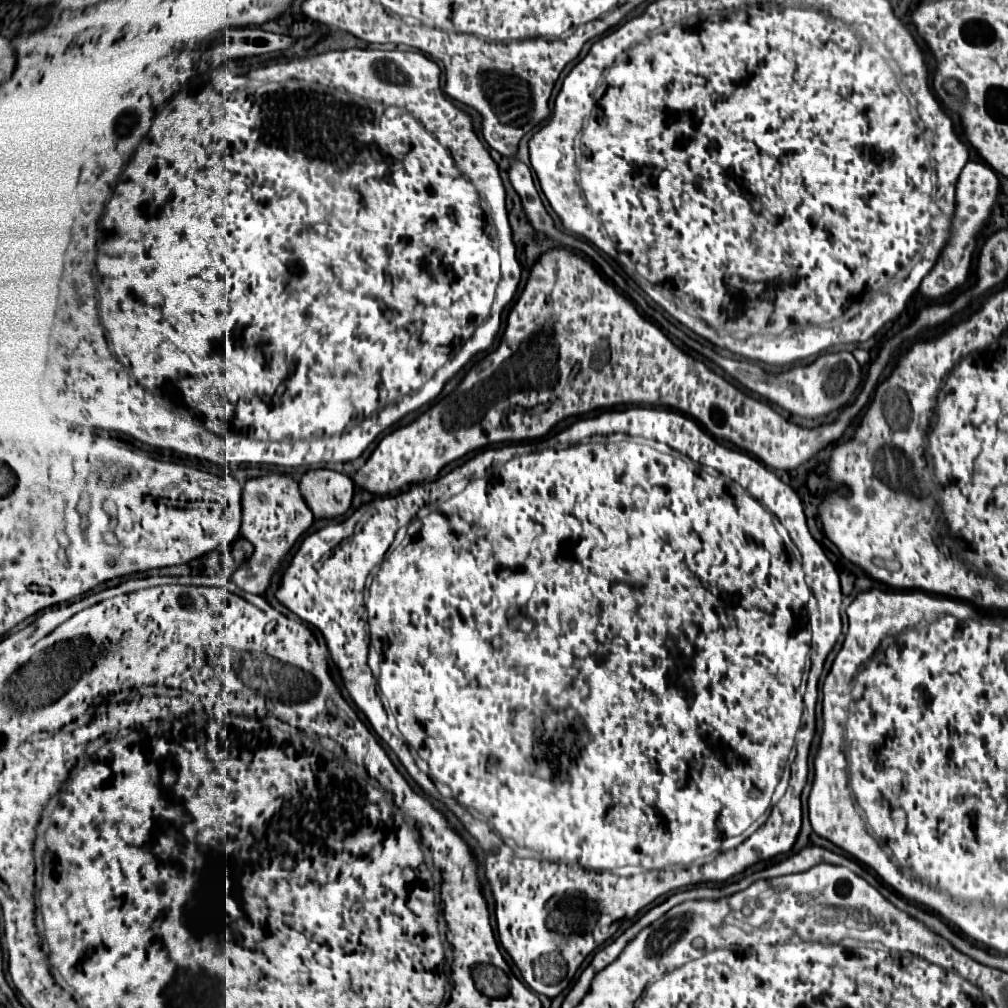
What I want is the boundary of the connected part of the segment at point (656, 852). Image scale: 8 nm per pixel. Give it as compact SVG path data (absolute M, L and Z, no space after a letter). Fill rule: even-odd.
M630 406L623 411L610 409L604 410L598 417L580 419L560 432L561 449L558 449L556 445L548 447L548 439L544 443L532 443L532 447L531 444L522 443L522 445L507 444L506 446L498 447L498 449L486 449L477 454L476 457L472 457L470 461L466 461L463 465L453 469L448 475L432 482L414 484L406 493L400 493L396 497L378 497L378 499L362 505L358 511L354 511L354 515L348 521L330 523L330 525L322 527L320 531L308 535L302 541L302 545L298 547L298 551L296 551L294 559L290 561L288 569L284 571L284 577L282 577L280 589L276 591L276 597L292 613L296 613L298 617L302 617L308 623L314 623L314 627L318 627L322 631L322 635L326 637L326 643L330 647L334 663L340 667L340 673L342 673L342 679L344 679L344 685L346 685L350 697L354 699L354 703L358 705L358 709L368 717L368 721L374 727L374 731L378 733L378 737L396 753L398 759L402 761L402 765L406 767L406 771L412 775L412 779L422 787L423 791L428 796L435 797L444 802L448 806L448 809L456 813L456 817L466 825L466 829L472 833L472 837L478 839L480 847L486 851L486 879L490 881L490 885L494 889L494 895L498 895L498 899L496 899L496 919L498 919L500 941L502 941L504 949L510 953L510 957L516 963L516 967L522 971L524 981L536 993L542 993L542 995L554 999L564 989L568 989L568 985L574 979L576 971L580 969L582 961L598 945L602 945L606 939L610 939L616 933L618 921L636 917L652 901L656 901L658 897L662 897L662 895L666 895L666 893L670 893L670 891L674 891L678 887L698 885L698 883L724 883L730 877L734 877L734 875L742 873L744 869L748 869L750 865L754 865L756 861L766 861L766 859L772 859L776 855L788 853L792 849L792 845L794 845L794 841L796 841L796 837L800 833L800 823L802 823L800 795L802 795L802 789L808 783L808 755L810 755L812 739L816 735L815 705L818 698L818 682L828 653L832 651L836 641L838 641L838 637L842 633L843 616L841 614L842 591L840 577L838 577L834 565L824 555L822 545L816 543L814 537L810 535L808 525L806 525L806 517L804 517L804 509L802 509L802 501L796 495L796 491L790 485L782 483L758 459L754 459L754 457L750 457L750 455L746 455L742 451L734 451L734 449L728 449L728 447L716 443L700 425L696 425L695 420L688 419L688 417L676 413L676 411L652 409L652 407ZM426 505L438 505L438 507L434 511L430 511L428 515L424 515L424 517L416 517L418 511L422 507L426 507ZM730 509L738 509L738 521L742 521L742 525L738 525L738 529L730 529ZM404 521L412 521L408 525L406 539L390 555L384 557L384 553L388 551L388 547L394 541L396 531L404 525ZM779 522L786 527L788 533L790 533L790 537L785 531L784 533L781 530L780 533L778 532L777 526L780 525ZM370 668L376 669L376 678L372 674L372 671L370 671ZM496 817L498 819L502 819L502 817L506 819L506 827L510 827L508 835L501 834L500 827L502 825L500 823L496 825ZM550 897L554 897L554 905L546 905L546 901L550 901Z

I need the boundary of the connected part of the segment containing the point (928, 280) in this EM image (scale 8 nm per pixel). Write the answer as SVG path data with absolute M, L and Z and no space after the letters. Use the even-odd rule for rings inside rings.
M970 161L958 177L956 207L954 207L952 225L950 225L950 239L946 241L934 269L922 279L920 293L924 297L940 299L940 297L952 293L956 289L956 285L966 283L966 279L970 275L970 263L972 263L972 253L974 253L974 247L976 247L976 237L978 237L980 229L984 227L986 219L992 213L992 207L996 203L996 195L998 195L998 177L996 177L996 173L982 161Z

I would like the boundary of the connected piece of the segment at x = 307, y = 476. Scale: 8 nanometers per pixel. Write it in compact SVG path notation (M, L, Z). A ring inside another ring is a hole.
M310 469L298 481L302 497L314 517L332 519L350 509L354 483L350 477L330 469Z

